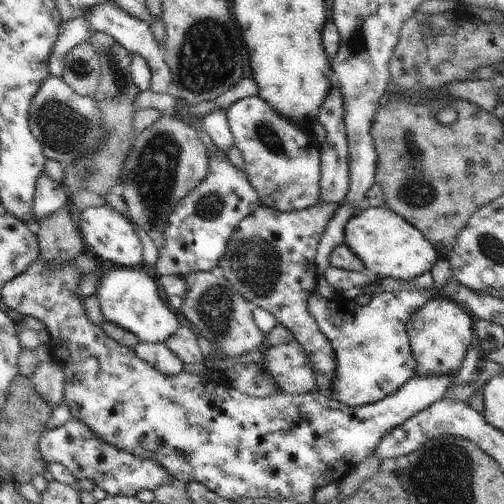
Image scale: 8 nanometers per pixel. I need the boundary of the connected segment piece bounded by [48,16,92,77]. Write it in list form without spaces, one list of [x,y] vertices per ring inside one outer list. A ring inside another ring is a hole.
[[[86,16],[75,17],[72,21],[64,22],[49,56],[49,72],[60,77],[63,71],[64,56],[77,44],[88,40],[91,34],[92,30],[87,23]]]

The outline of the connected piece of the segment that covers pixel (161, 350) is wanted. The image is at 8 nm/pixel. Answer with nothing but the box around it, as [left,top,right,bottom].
[134,340,183,375]

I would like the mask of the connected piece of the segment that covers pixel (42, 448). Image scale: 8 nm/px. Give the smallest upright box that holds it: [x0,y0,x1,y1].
[39,418,185,497]

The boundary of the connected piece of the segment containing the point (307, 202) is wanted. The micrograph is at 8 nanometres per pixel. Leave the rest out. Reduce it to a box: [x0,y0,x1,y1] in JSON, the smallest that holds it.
[227,95,321,213]

